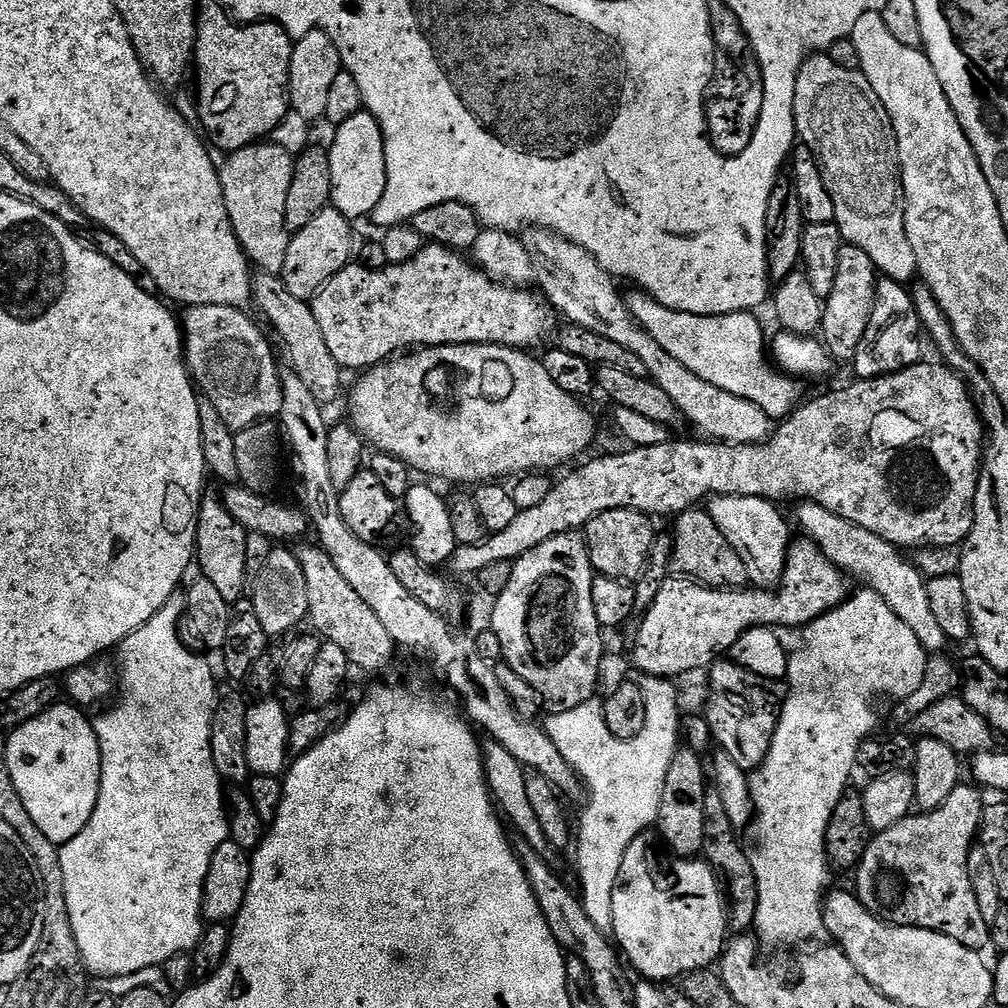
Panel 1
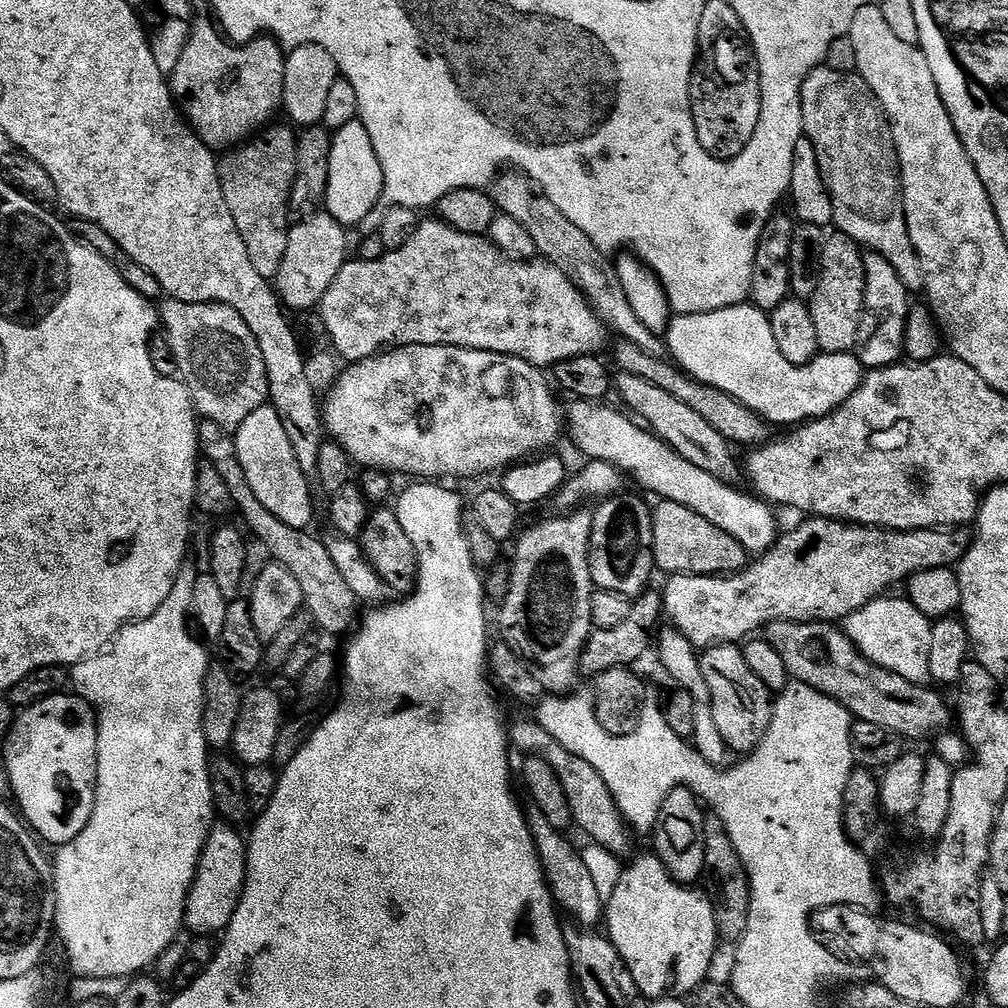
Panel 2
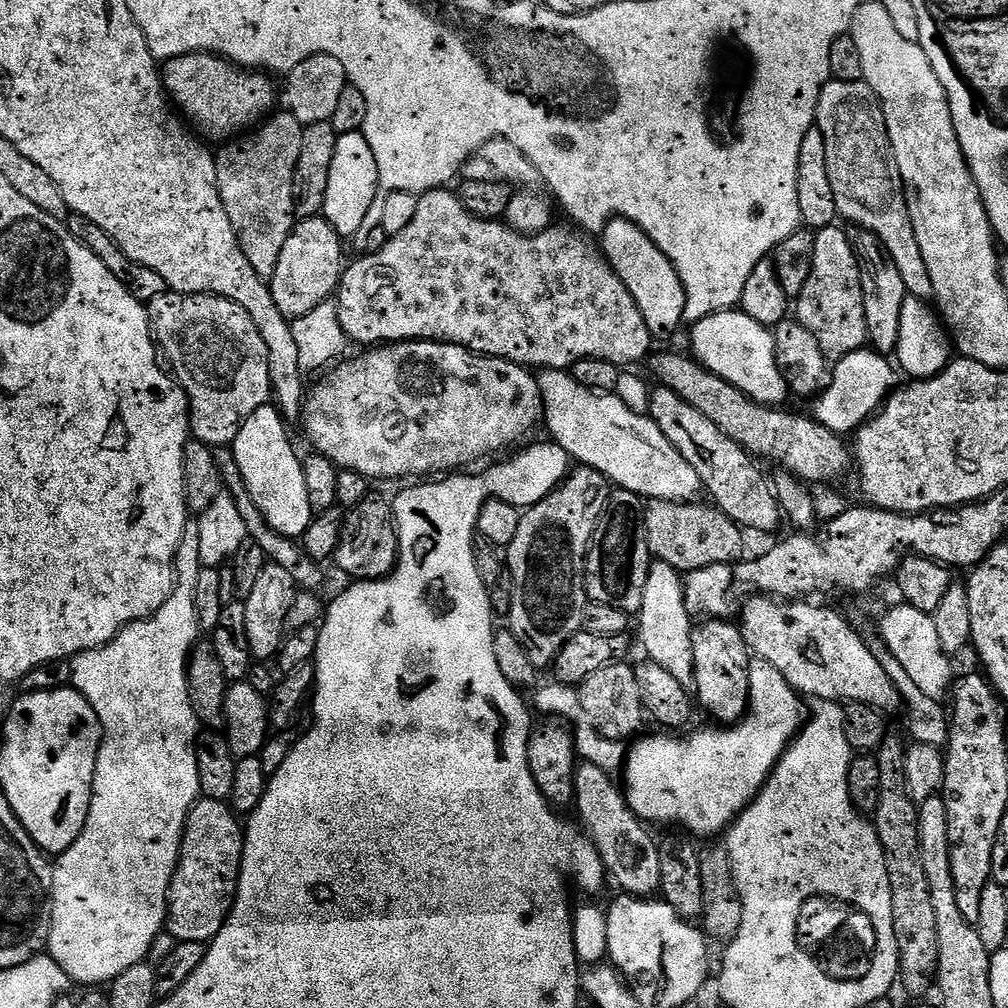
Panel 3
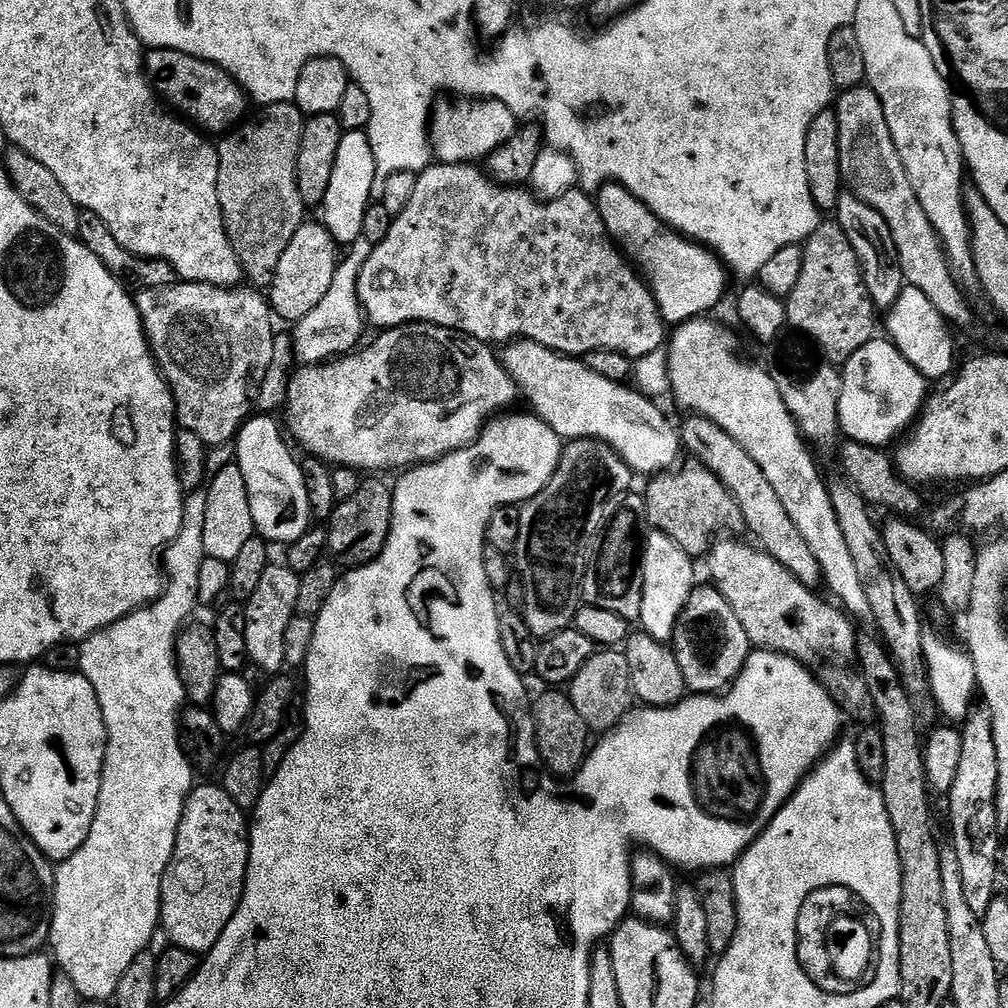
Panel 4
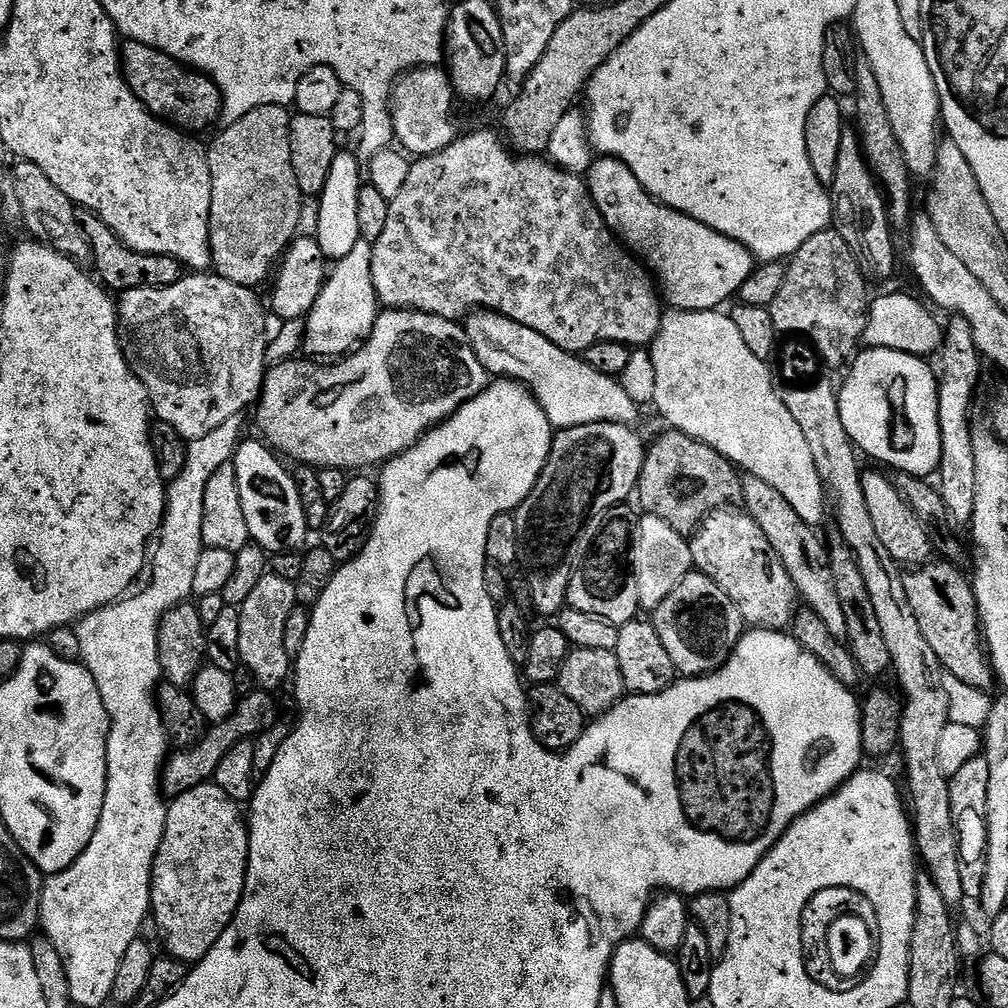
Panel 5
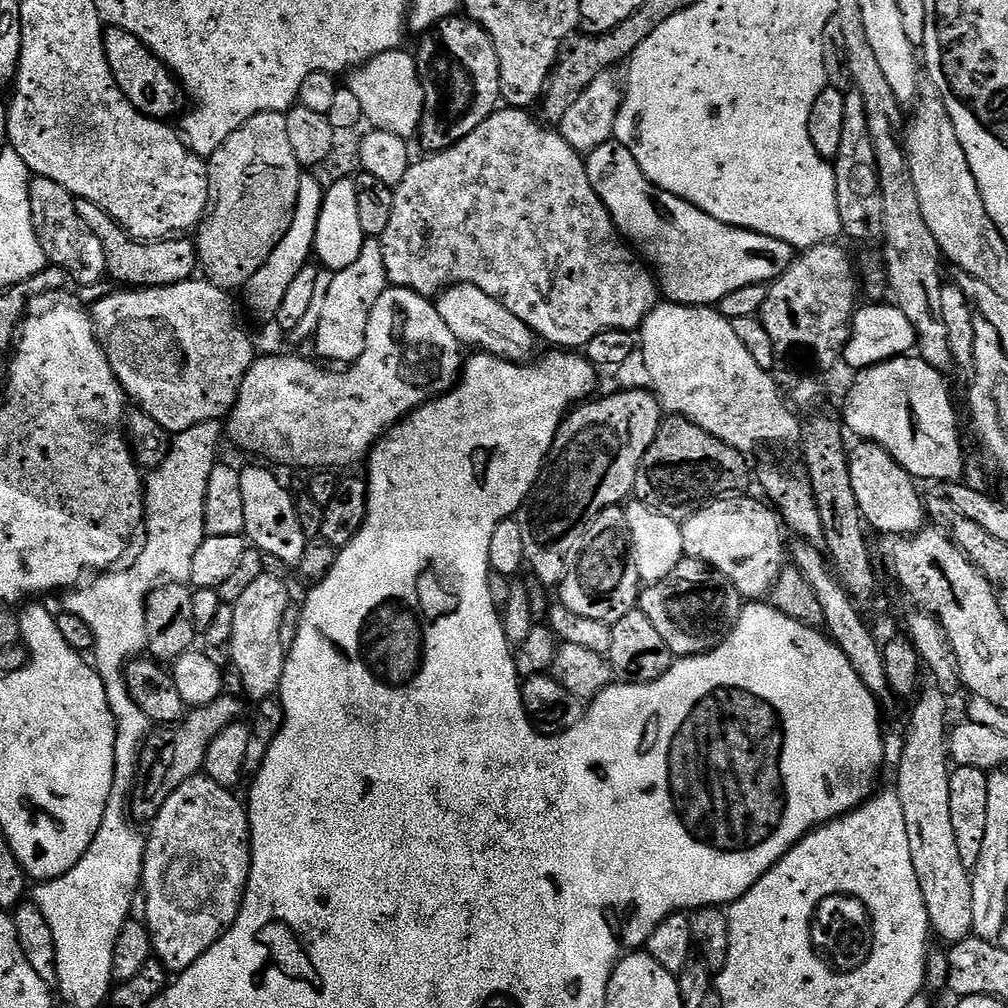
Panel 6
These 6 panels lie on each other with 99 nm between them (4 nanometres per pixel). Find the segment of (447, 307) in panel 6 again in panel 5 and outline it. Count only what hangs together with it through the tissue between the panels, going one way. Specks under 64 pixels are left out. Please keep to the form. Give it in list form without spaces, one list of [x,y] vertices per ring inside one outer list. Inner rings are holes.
[[[480,310],[469,315],[463,321],[462,327],[468,336],[474,354],[478,354],[478,362],[482,362],[485,370],[493,377],[507,378],[524,385],[542,406],[542,410],[548,421],[552,423],[553,429],[586,426],[607,420],[636,422],[632,420],[639,418],[640,412],[636,409],[631,394],[620,385],[621,381],[617,377],[607,376],[594,370],[594,366],[590,366],[577,353],[567,352],[554,346],[554,342],[550,342],[550,338],[542,338],[542,334],[538,334],[538,330],[530,330],[530,326],[522,326],[522,322],[514,322],[502,314],[487,310]]]

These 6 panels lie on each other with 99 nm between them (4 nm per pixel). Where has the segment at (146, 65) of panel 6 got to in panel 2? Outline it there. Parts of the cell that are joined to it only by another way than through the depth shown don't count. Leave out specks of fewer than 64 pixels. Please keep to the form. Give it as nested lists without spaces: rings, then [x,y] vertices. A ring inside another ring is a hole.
[[[200,20],[191,25],[186,46],[170,73],[170,87],[200,141],[213,150],[232,150],[255,137],[271,121],[268,119],[281,111],[286,52],[279,40],[267,34],[257,36],[250,44],[234,46],[213,24]]]

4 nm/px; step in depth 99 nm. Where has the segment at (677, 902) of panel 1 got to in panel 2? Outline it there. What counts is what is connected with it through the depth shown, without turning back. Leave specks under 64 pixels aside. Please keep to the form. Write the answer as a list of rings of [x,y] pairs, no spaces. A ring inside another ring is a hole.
[[[649,854],[638,857],[629,868],[627,865],[621,871],[618,886],[614,886],[614,894],[606,901],[606,935],[632,971],[636,989],[649,1001],[667,996],[687,997],[709,979],[708,971],[712,968],[718,945],[716,910],[713,901],[696,890],[677,882],[659,857]]]

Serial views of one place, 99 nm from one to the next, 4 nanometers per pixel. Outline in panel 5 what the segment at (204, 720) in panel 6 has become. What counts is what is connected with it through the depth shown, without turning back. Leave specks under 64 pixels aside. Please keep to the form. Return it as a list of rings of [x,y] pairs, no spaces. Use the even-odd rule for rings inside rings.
[[[268,690],[255,691],[250,693],[245,700],[243,697],[237,703],[236,711],[230,714],[228,720],[211,725],[194,747],[173,751],[165,759],[160,774],[160,791],[165,797],[175,798],[194,786],[209,783],[215,777],[218,766],[222,766],[222,758],[226,758],[226,754],[230,754],[230,750],[234,750],[234,746],[238,746],[238,742],[255,741],[256,735],[263,728],[271,726],[272,719],[276,716],[276,704],[272,701],[273,693]]]

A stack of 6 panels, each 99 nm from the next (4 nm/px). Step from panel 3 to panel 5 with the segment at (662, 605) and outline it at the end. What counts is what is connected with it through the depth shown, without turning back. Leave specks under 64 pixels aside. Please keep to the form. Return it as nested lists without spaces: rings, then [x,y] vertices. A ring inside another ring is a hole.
[[[647,514],[641,517],[640,524],[638,520],[634,528],[634,539],[630,549],[630,567],[636,582],[636,593],[640,599],[641,609],[654,610],[664,601],[666,594],[670,594],[670,590],[674,590],[674,586],[678,586],[678,582],[682,582],[682,578],[686,578],[686,574],[693,571],[692,546],[686,537],[678,534],[678,530],[674,530],[674,526],[666,526],[662,518],[654,518]]]

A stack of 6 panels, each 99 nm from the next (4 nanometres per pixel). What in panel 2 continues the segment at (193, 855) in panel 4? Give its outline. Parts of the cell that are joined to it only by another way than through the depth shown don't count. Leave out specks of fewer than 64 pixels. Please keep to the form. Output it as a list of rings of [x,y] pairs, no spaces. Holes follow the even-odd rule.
[[[220,822],[208,833],[208,840],[200,855],[200,864],[196,868],[196,877],[188,891],[184,903],[184,928],[192,931],[193,937],[215,937],[227,928],[246,882],[248,869],[248,846],[245,837],[235,832],[235,827]]]

